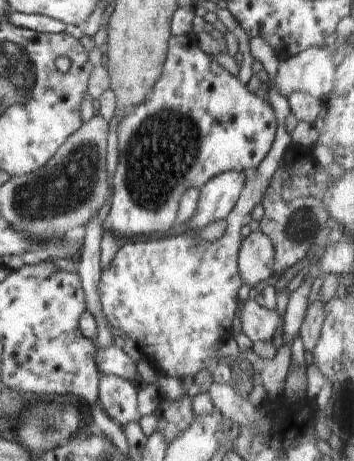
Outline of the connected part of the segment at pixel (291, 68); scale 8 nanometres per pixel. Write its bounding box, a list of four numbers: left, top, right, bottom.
[273,46,336,100]

